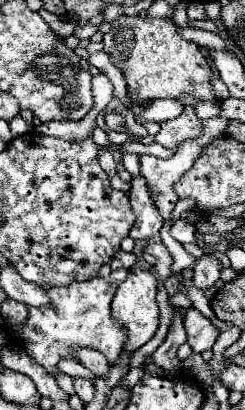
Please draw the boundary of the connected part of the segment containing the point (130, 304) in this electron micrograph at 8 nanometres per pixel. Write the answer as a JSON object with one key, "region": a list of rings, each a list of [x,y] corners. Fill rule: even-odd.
{"region":[[[131,268],[127,274],[127,280],[121,282],[117,288],[117,294],[111,302],[111,310],[113,310],[113,318],[123,322],[123,326],[127,326],[127,330],[129,330],[129,340],[125,346],[127,352],[135,352],[145,342],[149,342],[159,328],[159,306],[155,300],[157,286],[159,286],[159,282],[151,272],[141,270],[141,268]]]}

